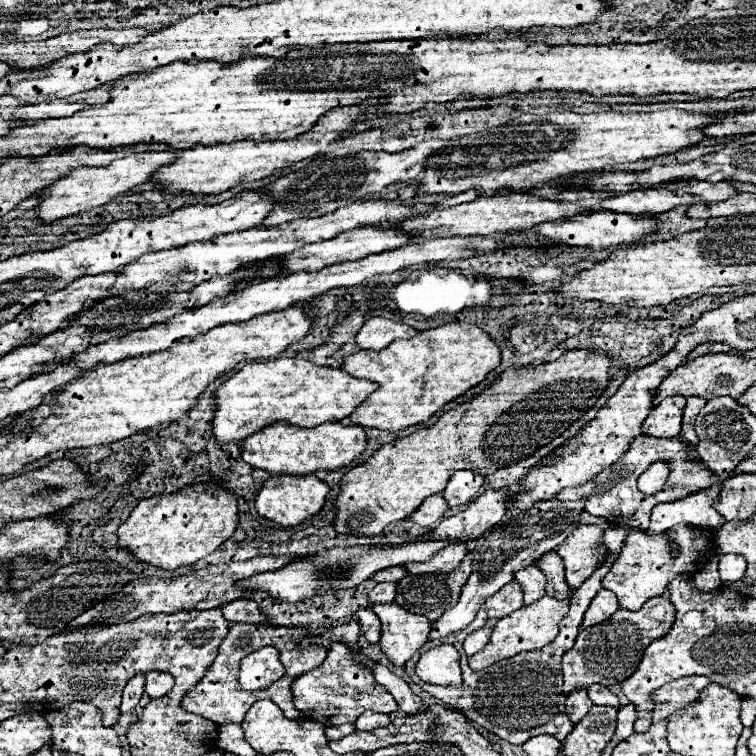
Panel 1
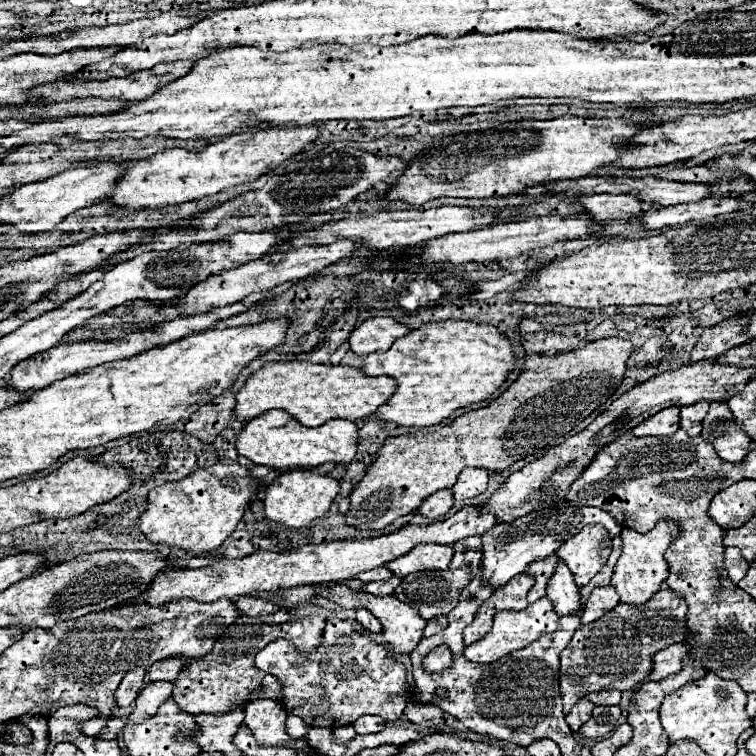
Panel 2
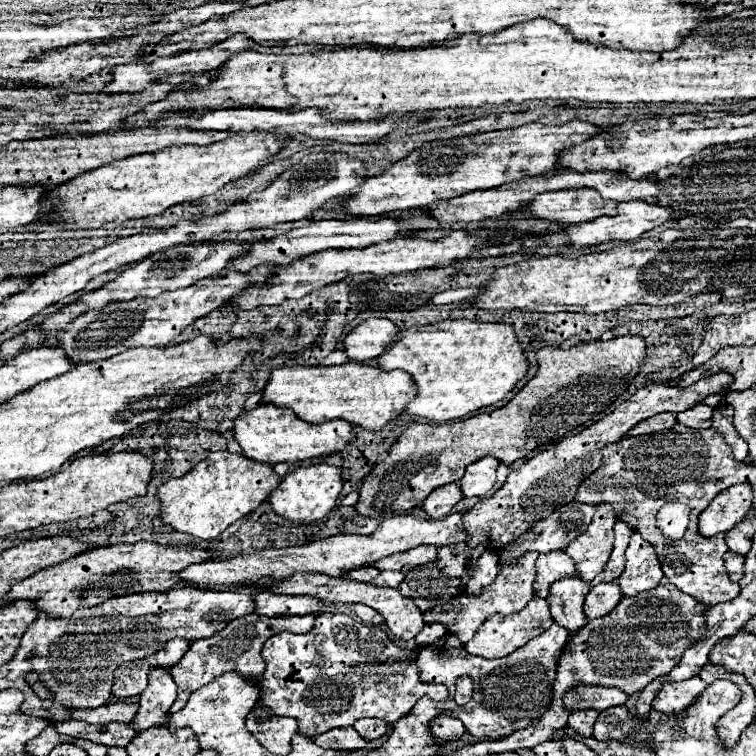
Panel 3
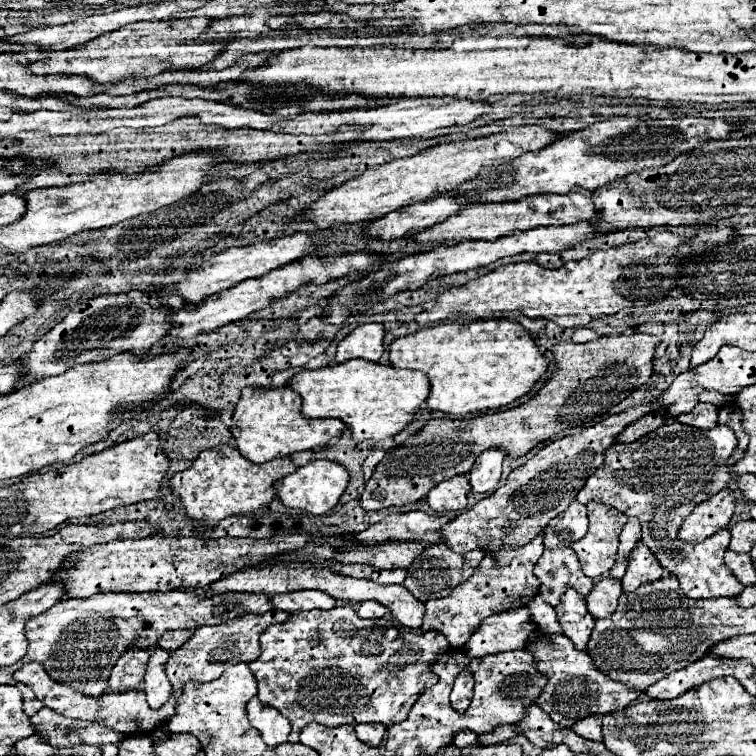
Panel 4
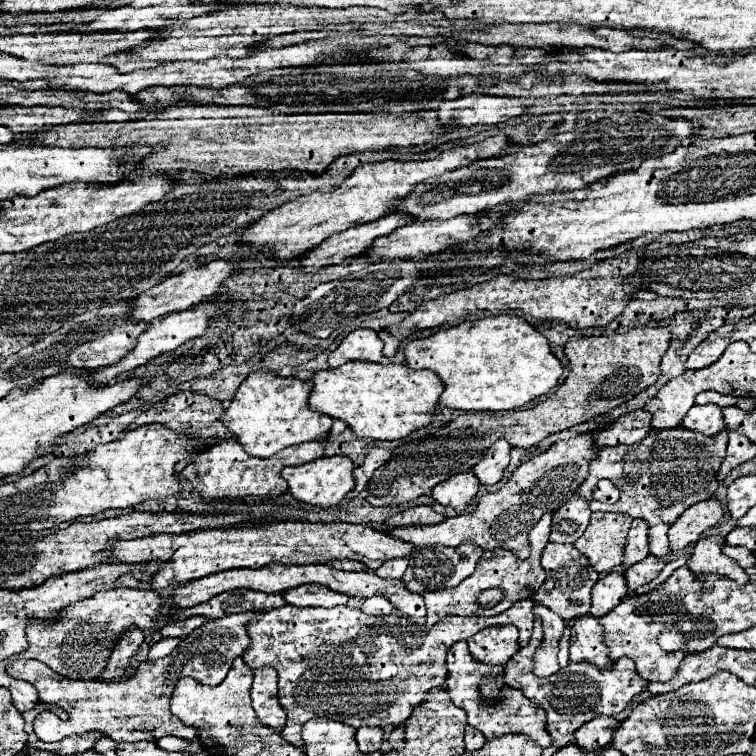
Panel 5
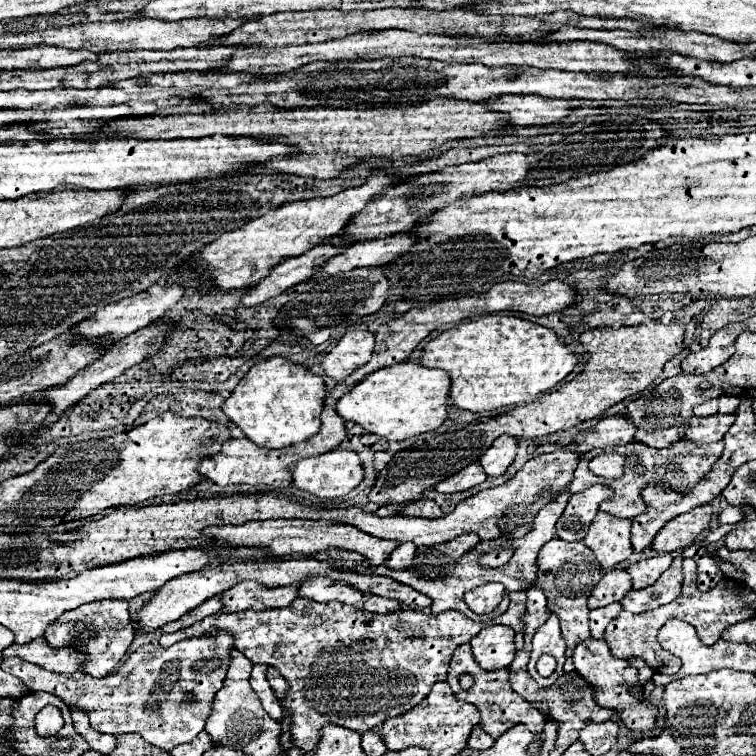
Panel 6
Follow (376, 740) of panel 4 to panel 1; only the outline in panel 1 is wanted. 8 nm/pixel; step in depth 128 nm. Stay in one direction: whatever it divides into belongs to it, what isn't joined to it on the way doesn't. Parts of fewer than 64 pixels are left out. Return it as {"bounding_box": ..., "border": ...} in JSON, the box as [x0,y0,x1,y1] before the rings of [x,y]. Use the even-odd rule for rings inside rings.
{"bounding_box":[356,712,390,730],"border":[[[364,712],[356,722],[356,730],[376,730],[376,728],[382,728],[382,726],[388,726],[390,724],[390,716],[388,714],[376,714],[376,712]]]}

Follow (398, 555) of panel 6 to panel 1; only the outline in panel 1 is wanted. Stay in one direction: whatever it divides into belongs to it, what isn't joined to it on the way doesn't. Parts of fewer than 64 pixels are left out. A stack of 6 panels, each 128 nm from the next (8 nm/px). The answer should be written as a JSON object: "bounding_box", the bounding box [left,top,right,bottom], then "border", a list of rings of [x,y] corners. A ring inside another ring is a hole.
{"bounding_box":[368,582,396,604],"border":[[[382,582],[382,584],[376,584],[368,592],[368,598],[374,604],[384,604],[384,602],[392,602],[394,594],[396,594],[396,584],[394,582]]]}

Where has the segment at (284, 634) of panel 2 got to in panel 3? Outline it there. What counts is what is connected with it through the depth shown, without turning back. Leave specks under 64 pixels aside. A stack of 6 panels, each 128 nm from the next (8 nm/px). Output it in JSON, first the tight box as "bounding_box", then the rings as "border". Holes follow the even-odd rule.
{"bounding_box":[170,614,316,714],"border":[[[248,614],[242,618],[232,620],[224,630],[216,632],[212,638],[204,638],[204,640],[194,640],[188,648],[188,652],[184,654],[184,660],[180,660],[180,664],[174,664],[170,670],[170,676],[174,678],[176,686],[178,686],[178,698],[176,702],[170,706],[170,714],[176,714],[178,710],[184,708],[186,700],[190,698],[190,694],[212,682],[214,678],[222,676],[224,672],[236,670],[240,672],[248,682],[258,684],[264,672],[264,660],[260,656],[262,644],[264,640],[268,640],[270,636],[282,632],[282,630],[290,630],[296,634],[306,634],[312,628],[316,616],[306,614],[306,616],[276,616],[276,618],[268,618],[268,616],[260,616],[260,614]]]}

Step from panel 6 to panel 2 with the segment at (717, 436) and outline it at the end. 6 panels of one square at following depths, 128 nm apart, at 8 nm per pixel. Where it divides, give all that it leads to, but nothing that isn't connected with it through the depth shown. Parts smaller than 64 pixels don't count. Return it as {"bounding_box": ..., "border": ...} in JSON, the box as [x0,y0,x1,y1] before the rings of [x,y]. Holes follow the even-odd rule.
{"bounding_box":[680,402,708,436],"border":[[[698,402],[692,406],[684,406],[680,412],[680,426],[690,434],[698,436],[702,432],[702,420],[708,412],[708,402]]]}

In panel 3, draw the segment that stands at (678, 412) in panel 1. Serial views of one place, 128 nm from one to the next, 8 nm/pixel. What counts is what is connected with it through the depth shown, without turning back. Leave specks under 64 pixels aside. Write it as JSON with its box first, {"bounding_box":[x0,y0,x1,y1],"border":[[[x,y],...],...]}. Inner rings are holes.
{"bounding_box":[626,414,676,436],"border":[[[656,414],[650,416],[646,420],[642,420],[640,424],[636,424],[626,436],[642,436],[642,434],[654,434],[654,432],[662,432],[668,430],[676,424],[676,416],[674,414]]]}

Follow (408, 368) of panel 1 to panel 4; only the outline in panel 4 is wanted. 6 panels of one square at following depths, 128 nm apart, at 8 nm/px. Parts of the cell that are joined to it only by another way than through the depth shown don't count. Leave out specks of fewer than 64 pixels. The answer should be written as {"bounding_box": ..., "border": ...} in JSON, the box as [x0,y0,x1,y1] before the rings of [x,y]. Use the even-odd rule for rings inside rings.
{"bounding_box":[388,318,548,418],"border":[[[506,318],[422,328],[394,340],[388,350],[394,368],[414,368],[428,374],[432,390],[426,408],[452,414],[454,418],[512,404],[528,394],[548,370],[548,360],[542,356],[528,330]]]}

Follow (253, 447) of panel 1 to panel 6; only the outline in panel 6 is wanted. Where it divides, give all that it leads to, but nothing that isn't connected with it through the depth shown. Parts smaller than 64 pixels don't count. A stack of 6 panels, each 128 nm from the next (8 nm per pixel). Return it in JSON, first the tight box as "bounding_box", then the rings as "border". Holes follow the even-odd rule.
{"bounding_box":[222,356,326,448],"border":[[[272,356],[248,370],[248,374],[236,384],[230,398],[224,402],[222,410],[254,444],[266,448],[284,448],[304,442],[320,430],[324,396],[326,384],[320,376],[288,358]]]}

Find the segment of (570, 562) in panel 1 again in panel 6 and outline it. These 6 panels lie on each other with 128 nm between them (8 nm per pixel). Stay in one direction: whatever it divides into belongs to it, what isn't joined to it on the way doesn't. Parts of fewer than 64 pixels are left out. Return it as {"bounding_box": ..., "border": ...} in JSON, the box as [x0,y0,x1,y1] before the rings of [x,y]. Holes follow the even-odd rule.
{"bounding_box":[584,512,632,570],"border":[[[598,512],[584,544],[596,554],[604,570],[612,570],[632,554],[630,544],[630,520]]]}

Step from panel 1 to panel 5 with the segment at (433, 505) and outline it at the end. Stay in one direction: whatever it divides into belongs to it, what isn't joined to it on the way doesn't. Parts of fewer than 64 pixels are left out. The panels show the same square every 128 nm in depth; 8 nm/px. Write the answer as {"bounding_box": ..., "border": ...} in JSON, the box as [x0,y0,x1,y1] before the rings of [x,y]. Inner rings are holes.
{"bounding_box":[432,470,480,512],"border":[[[466,470],[466,472],[454,474],[452,478],[440,482],[432,490],[432,496],[438,504],[464,512],[470,500],[476,496],[478,488],[480,488],[480,482],[476,480],[476,474],[472,470]]]}

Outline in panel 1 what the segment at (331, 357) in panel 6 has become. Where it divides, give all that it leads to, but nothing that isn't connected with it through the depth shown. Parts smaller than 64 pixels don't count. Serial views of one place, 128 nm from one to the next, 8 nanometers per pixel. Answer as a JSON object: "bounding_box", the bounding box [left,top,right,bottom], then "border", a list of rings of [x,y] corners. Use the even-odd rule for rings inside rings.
{"bounding_box":[356,318,416,350],"border":[[[370,318],[356,334],[356,344],[362,350],[382,350],[396,338],[412,338],[416,330],[388,318]]]}

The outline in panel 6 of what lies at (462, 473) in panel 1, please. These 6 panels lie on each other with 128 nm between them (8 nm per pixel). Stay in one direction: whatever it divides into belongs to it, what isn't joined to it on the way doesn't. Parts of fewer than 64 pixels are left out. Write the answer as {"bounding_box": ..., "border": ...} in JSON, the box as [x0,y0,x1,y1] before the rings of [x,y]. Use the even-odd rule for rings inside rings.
{"bounding_box":[480,436,518,476],"border":[[[498,436],[494,444],[482,454],[480,464],[484,466],[484,472],[488,476],[502,476],[508,466],[514,462],[518,452],[518,440],[514,436]]]}

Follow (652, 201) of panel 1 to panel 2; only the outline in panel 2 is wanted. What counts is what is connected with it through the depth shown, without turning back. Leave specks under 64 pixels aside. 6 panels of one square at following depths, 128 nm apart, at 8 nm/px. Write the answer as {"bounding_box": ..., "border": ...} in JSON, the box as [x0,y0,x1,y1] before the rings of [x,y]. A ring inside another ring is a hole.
{"bounding_box":[580,194,642,222],"border":[[[594,194],[594,196],[582,196],[580,204],[584,212],[588,212],[592,218],[604,222],[604,220],[630,220],[632,216],[640,216],[642,202],[628,194]]]}

